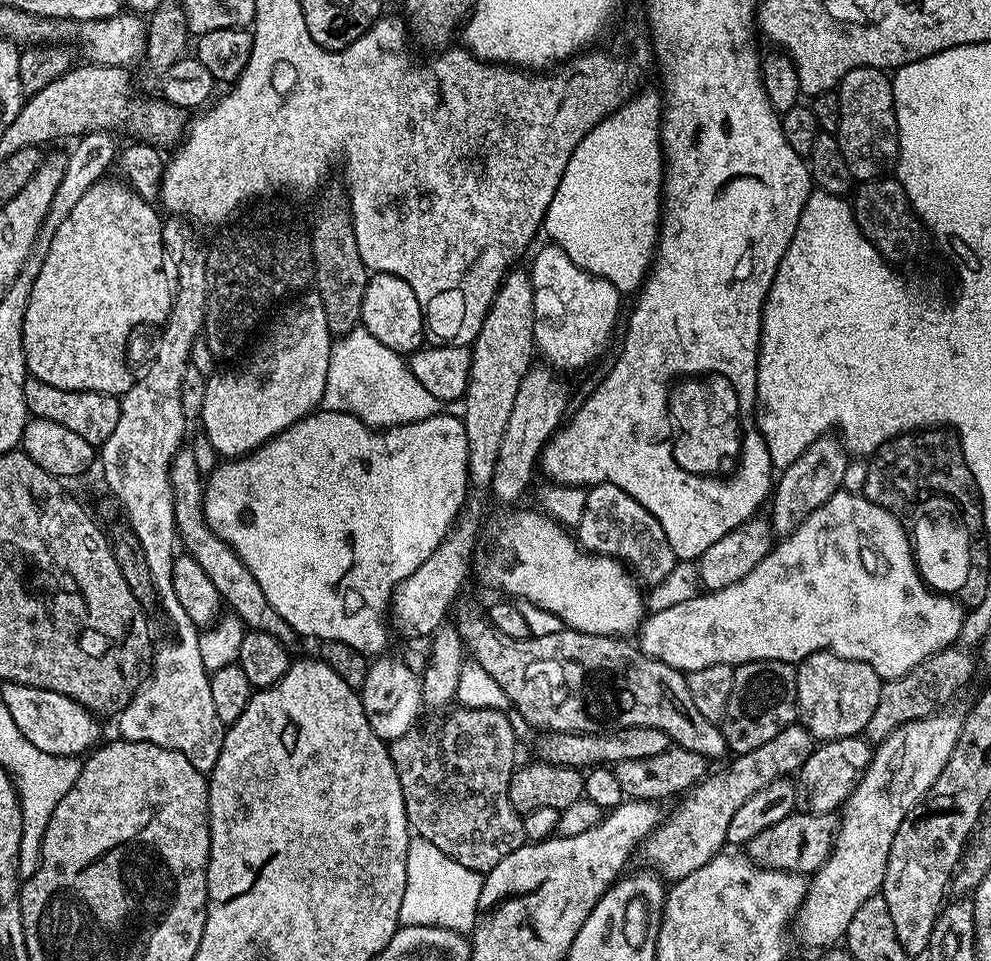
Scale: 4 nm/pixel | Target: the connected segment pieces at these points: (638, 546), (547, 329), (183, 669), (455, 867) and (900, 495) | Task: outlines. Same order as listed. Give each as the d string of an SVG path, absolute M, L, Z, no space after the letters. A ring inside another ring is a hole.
M596 482L587 489L585 510L578 522L579 528L578 536L585 549L594 554L621 558L626 562L630 560L641 577L648 573L648 564L652 564L652 560L660 560L660 552L664 552L666 534L654 514L630 498L626 490L618 490L618 486L610 482Z
M559 244L545 245L530 267L536 348L562 361L576 363L587 356L596 360L616 324L622 293L608 279L587 272L572 261Z
M171 590L163 593L162 604L170 619L176 623L176 641L157 651L154 656L154 669L150 682L133 696L130 703L118 713L119 735L134 742L150 742L182 754L192 756L196 751L204 752L208 744L204 739L208 732L213 745L219 746L224 740L224 732L216 713L216 694L212 691L210 673L202 664L199 654L201 633L186 618L186 610L178 606L178 598ZM200 740L200 741L196 741Z
M413 835L408 841L406 860L406 894L402 894L401 925L430 927L448 932L471 933L478 923L480 891L484 885L481 873L459 864L434 842Z
M904 434L899 438L893 438L887 440L880 449L867 461L868 473L866 474L866 482L864 483L864 490L862 495L866 497L870 502L874 502L878 506L882 506L882 510L886 510L896 520L899 520L901 524L906 526L906 531L912 541L912 550L916 558L916 568L920 572L921 578L923 578L925 584L929 588L943 592L945 594L956 594L956 591L963 586L968 580L968 571L972 568L972 536L968 533L968 524L960 517L960 512L968 512L974 508L974 481L970 470L966 466L964 461L964 451L954 446L948 440L923 440L920 434Z

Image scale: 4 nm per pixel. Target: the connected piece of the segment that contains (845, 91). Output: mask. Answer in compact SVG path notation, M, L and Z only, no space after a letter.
M855 68L840 80L838 95L840 129L834 135L853 177L860 182L887 177L900 157L891 79L879 68Z

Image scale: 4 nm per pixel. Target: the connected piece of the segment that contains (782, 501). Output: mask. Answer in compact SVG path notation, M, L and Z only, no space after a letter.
M832 434L817 438L789 468L779 473L770 496L770 520L777 533L793 532L809 514L818 510L818 506L822 506L834 493L841 491L850 456L845 445L837 437L836 440Z

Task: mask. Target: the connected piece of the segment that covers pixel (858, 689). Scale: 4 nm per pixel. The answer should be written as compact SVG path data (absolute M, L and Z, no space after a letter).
M815 652L796 668L796 707L799 723L817 741L860 736L880 701L880 675L866 662L842 658L833 652Z

